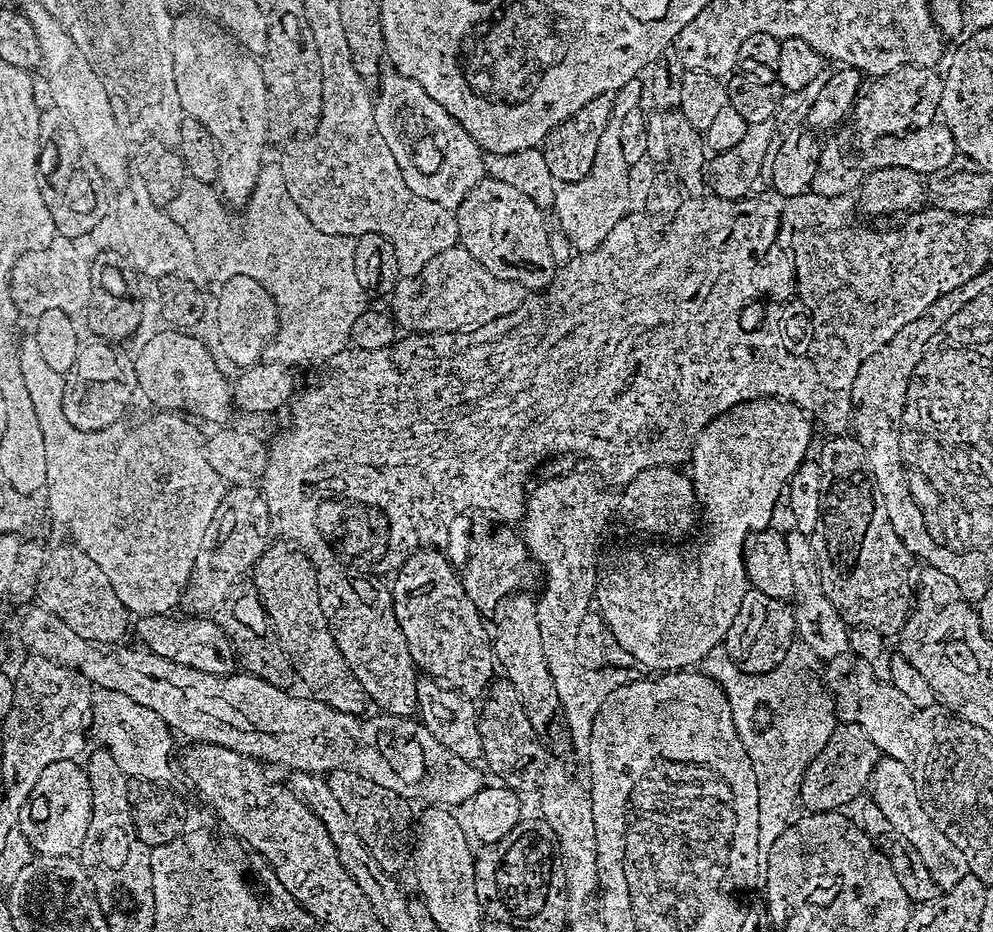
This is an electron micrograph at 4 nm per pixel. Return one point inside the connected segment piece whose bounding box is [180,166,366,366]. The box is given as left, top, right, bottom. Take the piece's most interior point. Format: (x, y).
(310, 276)

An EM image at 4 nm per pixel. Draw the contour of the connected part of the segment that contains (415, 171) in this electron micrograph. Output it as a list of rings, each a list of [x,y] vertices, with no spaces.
[[[395,70],[381,71],[374,92],[374,118],[382,142],[390,146],[406,186],[418,198],[455,210],[486,176],[486,156],[476,140],[438,102],[434,102],[413,80]]]

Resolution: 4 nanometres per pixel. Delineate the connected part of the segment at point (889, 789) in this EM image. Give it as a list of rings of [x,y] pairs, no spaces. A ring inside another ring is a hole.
[[[882,758],[878,762],[870,781],[870,797],[885,815],[884,824],[892,827],[899,839],[905,840],[918,850],[923,871],[929,877],[932,875],[937,889],[943,890],[954,886],[954,882],[969,875],[968,863],[962,850],[958,850],[958,846],[954,846],[954,842],[950,842],[950,838],[946,838],[946,834],[942,834],[942,830],[938,830],[938,826],[930,822],[930,814],[926,814],[918,798],[918,790],[914,790],[914,778],[910,778],[910,770],[906,770],[902,762],[887,758]]]

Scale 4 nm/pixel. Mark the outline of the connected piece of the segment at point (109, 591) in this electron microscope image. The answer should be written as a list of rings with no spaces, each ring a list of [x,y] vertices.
[[[67,546],[47,553],[44,569],[38,582],[36,600],[39,607],[62,618],[78,638],[86,638],[95,644],[119,645],[124,635],[130,632],[130,613],[127,606],[114,594],[110,578],[81,548]]]

